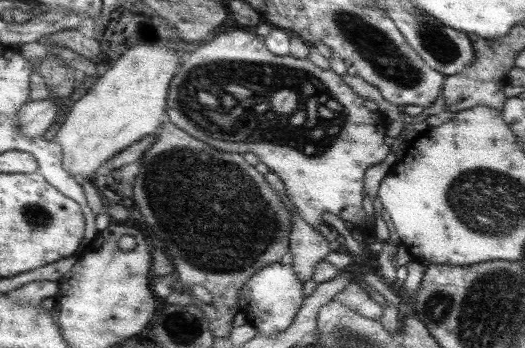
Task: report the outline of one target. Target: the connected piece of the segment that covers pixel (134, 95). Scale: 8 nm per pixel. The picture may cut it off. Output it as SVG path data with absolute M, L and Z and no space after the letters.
M138 44L128 48L111 64L102 76L90 81L88 91L70 107L64 123L52 140L58 144L62 153L63 169L72 176L81 176L85 180L95 180L95 170L114 153L130 146L143 136L155 133L166 121L165 98L170 79L180 64L180 57L168 47L154 44Z

